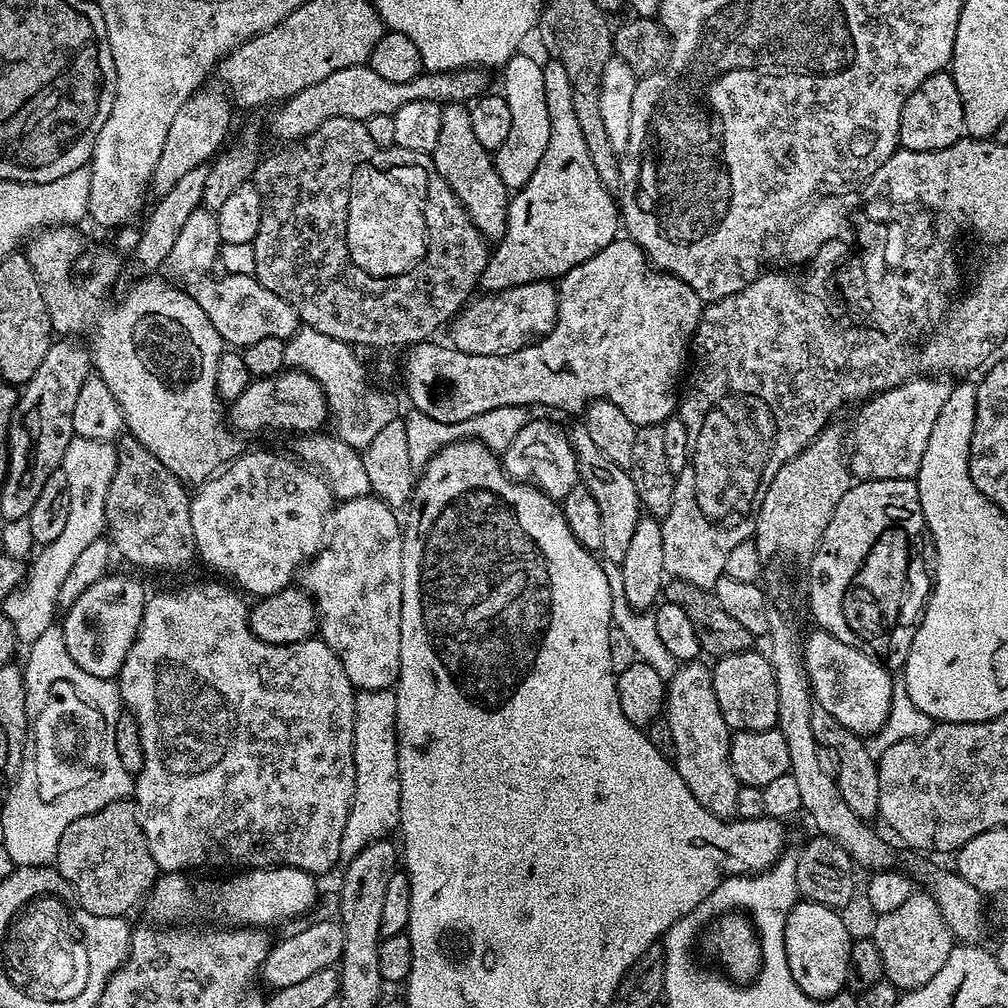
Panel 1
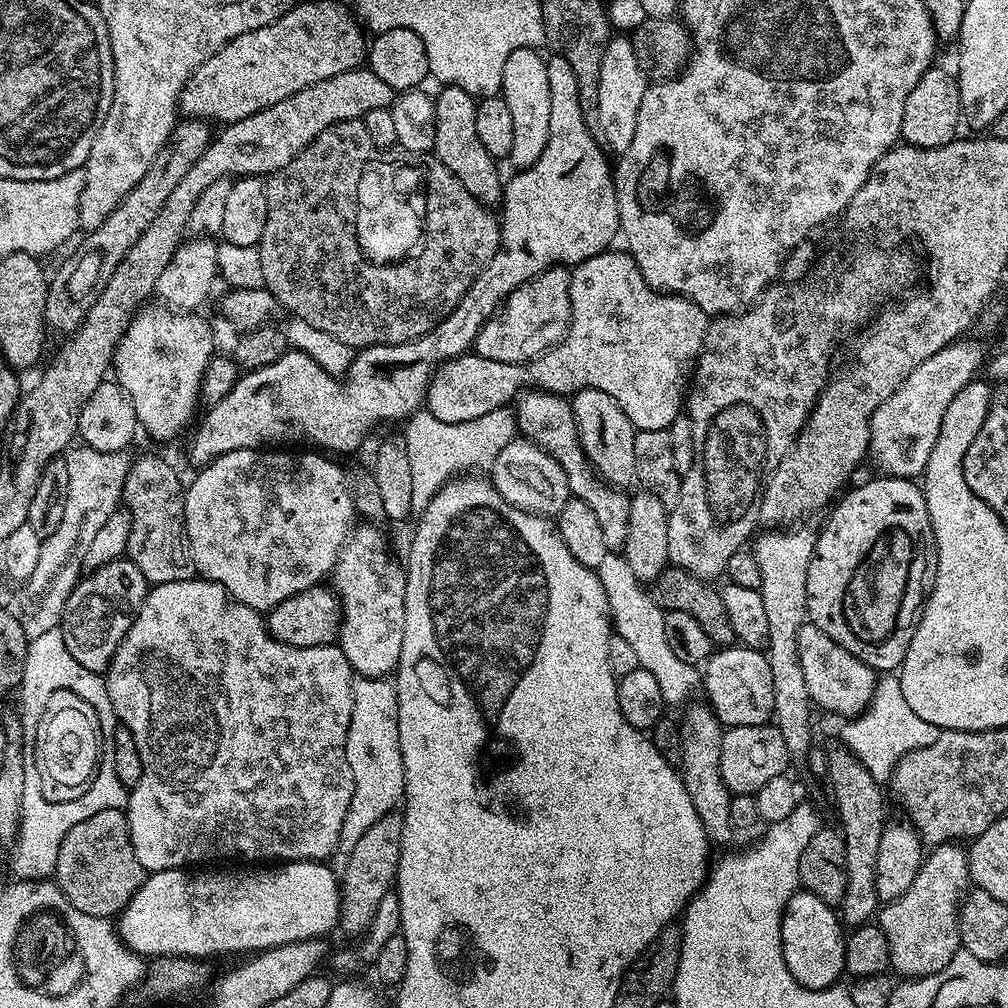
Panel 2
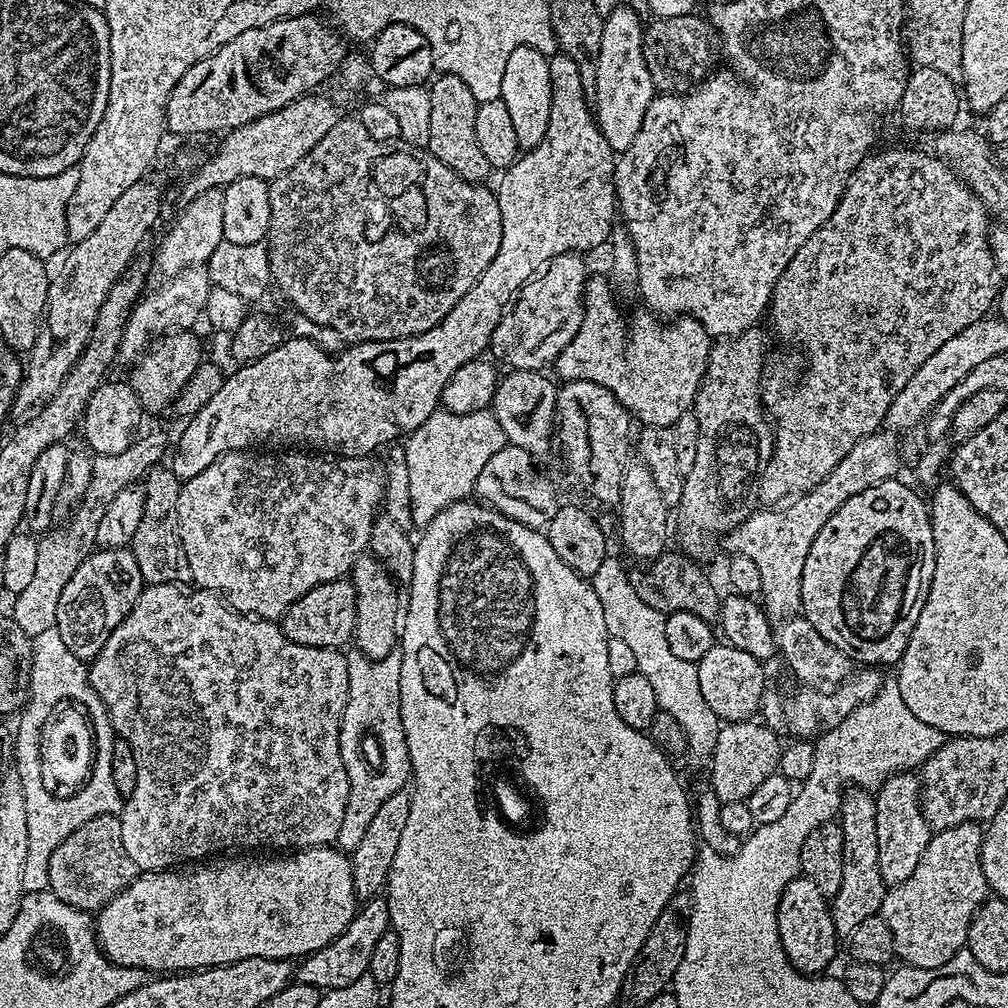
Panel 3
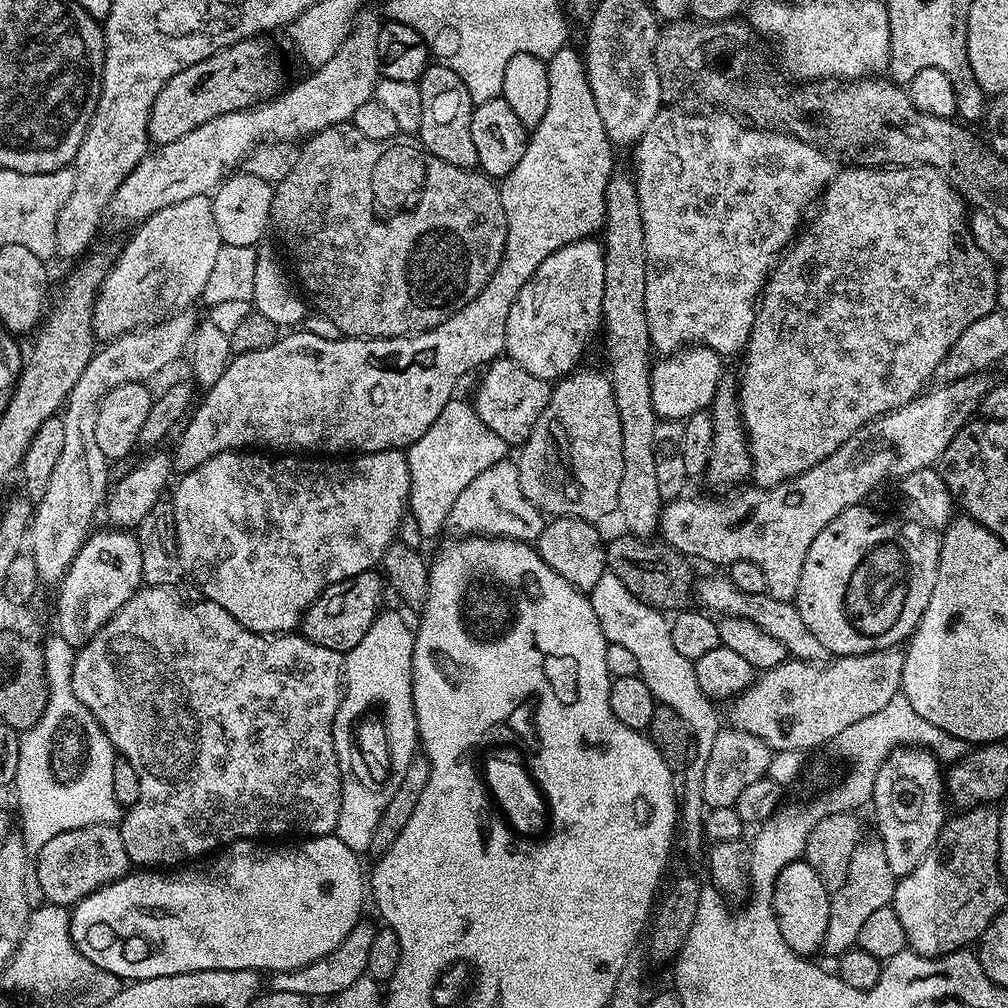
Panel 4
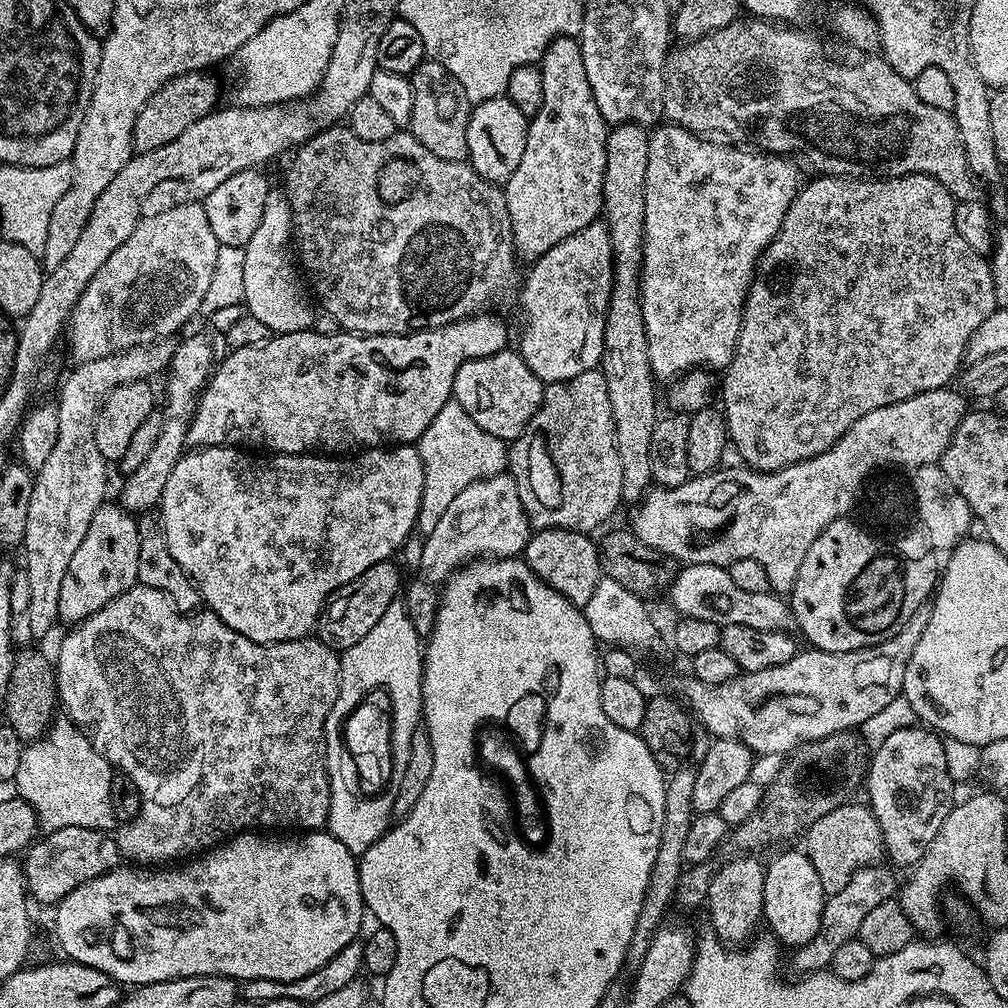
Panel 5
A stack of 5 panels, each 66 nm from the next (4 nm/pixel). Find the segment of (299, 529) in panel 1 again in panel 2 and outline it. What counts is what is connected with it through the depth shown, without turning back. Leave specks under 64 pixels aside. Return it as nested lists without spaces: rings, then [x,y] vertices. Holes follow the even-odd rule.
[[[259,448],[230,450],[199,469],[195,473],[196,477],[193,478],[192,485],[189,483],[184,493],[184,525],[188,535],[190,554],[197,573],[205,580],[213,580],[216,584],[222,585],[232,599],[255,608],[261,614],[271,612],[274,606],[278,606],[278,602],[286,602],[286,598],[290,598],[302,590],[317,587],[323,581],[320,579],[323,576],[325,579],[336,565],[336,555],[344,549],[344,544],[352,535],[354,525],[358,520],[354,488],[350,483],[350,476],[348,480],[347,474],[344,473],[343,466],[335,464],[332,461],[335,459],[316,450],[304,450],[301,456],[292,451],[296,450],[261,450]]]

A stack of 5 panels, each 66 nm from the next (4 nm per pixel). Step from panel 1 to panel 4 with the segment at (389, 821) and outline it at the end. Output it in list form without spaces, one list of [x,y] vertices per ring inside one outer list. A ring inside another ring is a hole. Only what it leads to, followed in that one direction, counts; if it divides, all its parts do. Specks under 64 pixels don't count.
[[[381,611],[376,621],[370,626],[366,638],[358,642],[344,656],[344,694],[340,697],[338,714],[334,716],[334,746],[338,756],[344,756],[340,765],[340,774],[360,772],[360,764],[352,760],[352,746],[356,743],[356,726],[360,723],[367,708],[375,704],[384,707],[382,719],[386,738],[390,746],[393,763],[392,773],[384,783],[384,792],[364,792],[364,796],[345,796],[340,799],[338,826],[334,835],[346,842],[350,850],[357,854],[367,853],[372,847],[372,839],[378,830],[378,822],[382,818],[382,810],[386,810],[386,802],[394,798],[394,790],[402,782],[402,774],[410,767],[410,762],[418,754],[420,735],[418,734],[418,718],[414,714],[412,701],[412,659],[414,658],[413,629],[408,629],[404,621],[405,613]]]

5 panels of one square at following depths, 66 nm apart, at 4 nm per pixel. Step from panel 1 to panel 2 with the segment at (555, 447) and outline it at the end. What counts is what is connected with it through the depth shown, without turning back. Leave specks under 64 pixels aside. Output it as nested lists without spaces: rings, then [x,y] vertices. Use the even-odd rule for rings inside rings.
[[[517,438],[511,440],[490,465],[492,485],[514,506],[527,512],[536,512],[539,516],[555,518],[562,506],[572,496],[566,474],[562,466],[548,452],[543,452],[532,440]]]

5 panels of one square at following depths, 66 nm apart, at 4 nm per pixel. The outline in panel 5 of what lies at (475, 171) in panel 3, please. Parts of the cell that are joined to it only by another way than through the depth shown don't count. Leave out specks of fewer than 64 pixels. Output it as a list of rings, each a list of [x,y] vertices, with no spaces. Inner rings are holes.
[[[425,58],[410,76],[414,90],[414,106],[412,107],[412,123],[410,133],[430,154],[438,154],[450,162],[467,161],[466,126],[470,122],[473,105],[466,98],[466,90],[462,90],[462,82],[446,70],[446,66],[437,60]]]

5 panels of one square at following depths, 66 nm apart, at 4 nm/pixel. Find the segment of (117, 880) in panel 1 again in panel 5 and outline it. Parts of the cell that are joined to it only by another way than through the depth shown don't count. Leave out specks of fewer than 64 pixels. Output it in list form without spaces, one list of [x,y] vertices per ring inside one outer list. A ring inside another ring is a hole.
[[[82,826],[51,829],[47,834],[41,835],[23,857],[27,895],[40,904],[55,906],[62,898],[66,898],[66,894],[70,894],[70,890],[78,890],[78,886],[112,871],[121,860],[115,835],[109,834],[105,829]]]

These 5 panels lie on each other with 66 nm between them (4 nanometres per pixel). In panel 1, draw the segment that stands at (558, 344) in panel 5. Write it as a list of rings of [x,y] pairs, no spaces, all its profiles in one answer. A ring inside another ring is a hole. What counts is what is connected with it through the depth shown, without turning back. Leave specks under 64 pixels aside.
[[[535,280],[517,288],[477,295],[469,299],[451,321],[451,347],[466,354],[483,356],[505,356],[523,348],[545,336],[556,325],[559,297],[557,285],[546,280]]]

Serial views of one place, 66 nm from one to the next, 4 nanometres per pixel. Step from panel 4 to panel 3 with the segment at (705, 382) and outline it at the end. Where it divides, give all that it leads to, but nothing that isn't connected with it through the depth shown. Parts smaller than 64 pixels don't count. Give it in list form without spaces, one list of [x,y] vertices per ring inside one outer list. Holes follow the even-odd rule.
[[[593,275],[589,279],[584,286],[582,326],[578,326],[578,334],[570,342],[570,346],[566,346],[562,354],[558,354],[554,365],[554,372],[557,372],[555,375],[564,382],[581,380],[606,386],[606,390],[610,390],[610,394],[614,394],[614,398],[618,398],[618,402],[622,402],[625,410],[641,425],[673,427],[678,418],[682,418],[682,414],[693,411],[696,395],[708,369],[713,337],[709,336],[702,322],[698,322],[692,316],[679,316],[662,323],[647,310],[641,310],[628,328],[616,300],[618,301],[617,293],[613,292],[612,285],[603,275]]]

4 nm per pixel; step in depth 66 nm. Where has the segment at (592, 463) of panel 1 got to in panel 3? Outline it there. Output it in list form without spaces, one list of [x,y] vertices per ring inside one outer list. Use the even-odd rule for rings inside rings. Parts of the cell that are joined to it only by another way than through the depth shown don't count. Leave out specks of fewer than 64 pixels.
[[[512,370],[507,374],[509,376],[499,377],[490,411],[498,418],[498,426],[502,426],[507,443],[541,458],[547,454],[548,447],[554,444],[557,381],[551,375],[544,376],[548,374],[540,370]]]

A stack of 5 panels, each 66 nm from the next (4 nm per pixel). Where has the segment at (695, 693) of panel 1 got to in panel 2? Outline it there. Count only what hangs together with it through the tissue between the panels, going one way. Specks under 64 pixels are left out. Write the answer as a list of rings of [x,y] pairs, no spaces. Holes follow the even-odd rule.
[[[707,703],[696,704],[684,717],[679,717],[680,729],[680,764],[686,794],[690,794],[690,802],[694,802],[694,810],[698,810],[698,818],[713,841],[728,840],[734,835],[730,822],[730,802],[733,795],[722,782],[720,773],[720,737],[722,725],[720,719],[712,713]]]

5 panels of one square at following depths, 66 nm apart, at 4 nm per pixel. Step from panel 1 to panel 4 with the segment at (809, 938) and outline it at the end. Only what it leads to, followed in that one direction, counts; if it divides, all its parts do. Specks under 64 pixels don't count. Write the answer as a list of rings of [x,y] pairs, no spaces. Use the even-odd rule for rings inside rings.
[[[801,858],[790,862],[782,874],[778,874],[772,905],[774,914],[778,918],[778,930],[782,938],[786,938],[786,946],[794,950],[801,958],[812,958],[815,952],[819,953],[824,946],[826,922],[830,922],[830,889],[824,885],[822,878],[814,874],[808,861]]]

